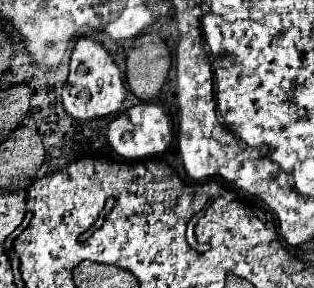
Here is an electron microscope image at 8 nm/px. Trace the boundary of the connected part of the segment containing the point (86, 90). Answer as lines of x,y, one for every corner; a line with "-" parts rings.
89,37
77,39
75,51
71,55
69,79
63,87
63,107
67,115
79,121
91,121
91,119
115,115
121,109
125,95
127,95
127,89
123,85
121,71
111,61
111,55
103,49
103,45

